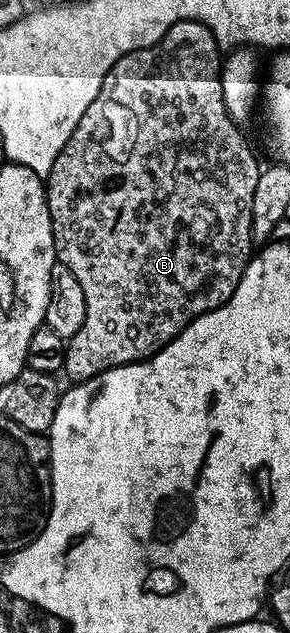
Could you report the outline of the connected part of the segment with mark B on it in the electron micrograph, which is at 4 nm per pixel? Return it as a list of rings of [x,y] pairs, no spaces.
[[[177,22],[176,24],[172,24],[170,31],[166,33],[159,42],[151,46],[145,46],[139,50],[128,52],[123,58],[116,60],[116,64],[112,64],[108,76],[104,76],[104,84],[100,84],[98,98],[92,100],[92,104],[88,104],[88,112],[84,112],[84,116],[80,116],[80,124],[76,124],[76,128],[72,132],[68,144],[64,144],[64,148],[56,156],[56,164],[52,164],[49,174],[45,175],[44,178],[46,203],[48,204],[48,212],[50,213],[52,236],[54,237],[54,253],[57,261],[62,262],[64,268],[68,268],[68,272],[72,272],[72,276],[76,276],[76,281],[79,282],[80,288],[84,288],[86,319],[84,320],[84,324],[80,324],[80,332],[76,332],[76,336],[72,336],[68,339],[66,344],[64,374],[67,374],[67,376],[71,378],[69,380],[71,383],[77,384],[84,380],[88,380],[92,376],[96,376],[108,368],[116,368],[117,366],[128,364],[129,362],[142,362],[145,358],[151,358],[156,352],[160,352],[164,349],[173,338],[176,338],[178,333],[180,333],[191,320],[198,318],[202,314],[208,313],[209,310],[220,308],[224,302],[234,295],[242,279],[242,273],[246,270],[246,264],[252,257],[252,241],[250,236],[252,232],[252,196],[255,195],[256,182],[260,171],[258,158],[254,155],[254,150],[250,147],[249,140],[242,135],[242,130],[243,127],[231,118],[228,108],[224,104],[220,47],[216,39],[214,39],[213,32],[204,24],[200,24],[199,22]]]

